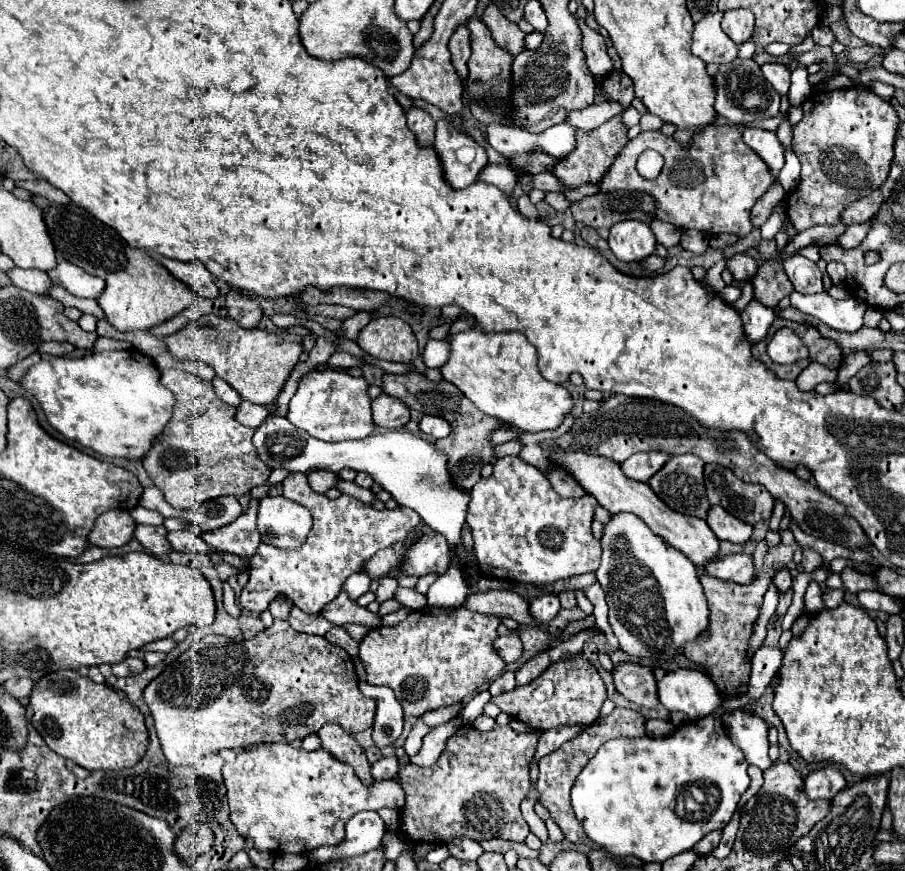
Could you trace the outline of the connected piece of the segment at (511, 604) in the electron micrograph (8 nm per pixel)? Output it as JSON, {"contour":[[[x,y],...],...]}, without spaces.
{"contour":[[[487,590],[467,594],[463,606],[473,612],[493,614],[497,618],[513,618],[521,626],[535,626],[529,614],[529,604],[511,590]]]}

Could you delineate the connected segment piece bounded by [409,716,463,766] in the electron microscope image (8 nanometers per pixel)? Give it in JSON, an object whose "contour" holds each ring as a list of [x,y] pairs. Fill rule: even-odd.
{"contour":[[[461,716],[441,724],[441,726],[435,726],[429,730],[429,734],[425,734],[423,738],[423,744],[421,744],[421,750],[415,754],[415,756],[409,756],[411,762],[419,764],[419,766],[431,766],[443,752],[443,744],[451,738],[451,734],[455,732],[455,728],[459,728],[459,724],[463,724]]]}

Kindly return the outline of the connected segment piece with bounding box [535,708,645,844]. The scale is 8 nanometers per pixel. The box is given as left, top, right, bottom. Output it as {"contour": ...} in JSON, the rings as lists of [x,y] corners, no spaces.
{"contour":[[[615,708],[609,716],[597,720],[595,724],[591,724],[581,736],[577,736],[575,740],[565,742],[559,750],[543,756],[539,760],[539,778],[537,778],[537,802],[541,806],[545,806],[551,814],[551,820],[561,828],[565,838],[573,844],[581,844],[587,842],[587,836],[581,828],[581,824],[577,822],[573,808],[571,808],[571,800],[569,800],[569,790],[575,782],[575,778],[579,776],[579,772],[585,768],[585,764],[595,756],[595,752],[599,750],[599,746],[607,740],[613,738],[637,738],[637,736],[645,736],[645,718],[641,712],[635,710],[627,710],[627,708]]]}

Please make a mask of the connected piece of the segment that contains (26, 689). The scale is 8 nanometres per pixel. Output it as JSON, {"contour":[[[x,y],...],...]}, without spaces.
{"contour":[[[11,678],[11,680],[7,680],[5,684],[3,684],[3,688],[5,688],[5,692],[7,694],[11,694],[13,698],[25,698],[25,696],[29,696],[31,694],[31,688],[33,688],[33,682],[31,680],[27,680],[27,678],[19,678],[19,680],[15,680],[15,678]]]}

